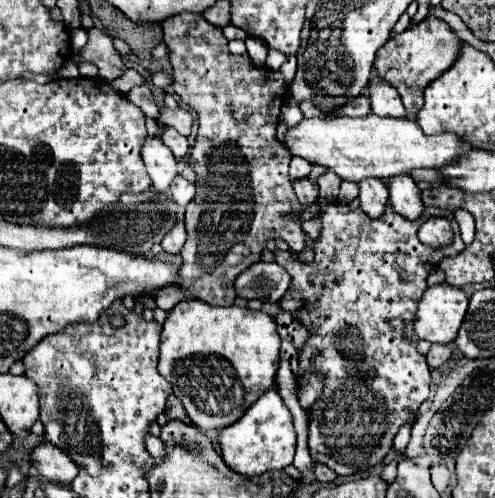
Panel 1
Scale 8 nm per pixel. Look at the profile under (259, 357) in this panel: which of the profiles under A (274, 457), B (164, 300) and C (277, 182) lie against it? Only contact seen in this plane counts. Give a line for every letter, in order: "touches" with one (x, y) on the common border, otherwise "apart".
A: touches (247, 409)
B: touches (177, 303)
C: touches (209, 303)

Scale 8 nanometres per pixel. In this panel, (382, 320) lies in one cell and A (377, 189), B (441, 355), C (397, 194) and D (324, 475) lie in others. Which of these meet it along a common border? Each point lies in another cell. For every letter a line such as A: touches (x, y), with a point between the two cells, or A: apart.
A: touches (372, 217)
B: touches (427, 362)
C: touches (402, 215)
D: touches (326, 465)

